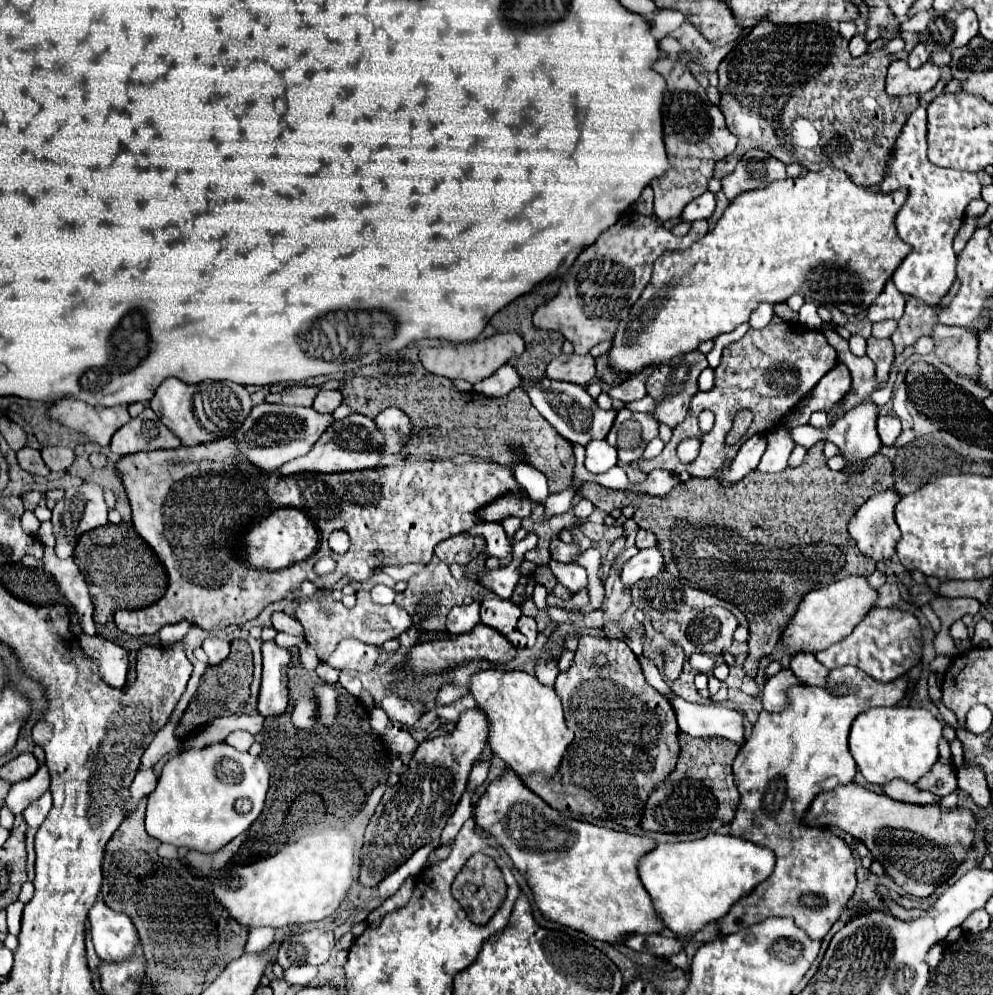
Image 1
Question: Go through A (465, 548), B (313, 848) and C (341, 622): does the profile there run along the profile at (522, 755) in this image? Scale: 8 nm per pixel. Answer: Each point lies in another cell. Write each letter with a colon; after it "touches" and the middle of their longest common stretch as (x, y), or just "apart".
A: apart
B: apart
C: apart

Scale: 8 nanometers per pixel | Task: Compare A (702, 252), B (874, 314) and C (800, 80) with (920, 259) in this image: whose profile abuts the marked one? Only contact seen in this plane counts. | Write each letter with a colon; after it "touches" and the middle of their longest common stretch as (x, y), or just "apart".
A: touches (896, 228)
B: touches (897, 289)
C: touches (893, 145)

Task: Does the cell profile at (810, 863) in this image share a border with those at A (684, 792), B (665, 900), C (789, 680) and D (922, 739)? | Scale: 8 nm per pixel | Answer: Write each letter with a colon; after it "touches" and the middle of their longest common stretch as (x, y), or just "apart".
A: touches (736, 785)
B: touches (764, 847)
C: touches (789, 701)
D: touches (850, 728)

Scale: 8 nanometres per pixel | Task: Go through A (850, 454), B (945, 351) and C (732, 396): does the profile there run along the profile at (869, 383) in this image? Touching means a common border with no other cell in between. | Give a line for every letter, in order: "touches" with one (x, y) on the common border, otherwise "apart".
A: touches (854, 407)
B: apart
C: touches (831, 345)

